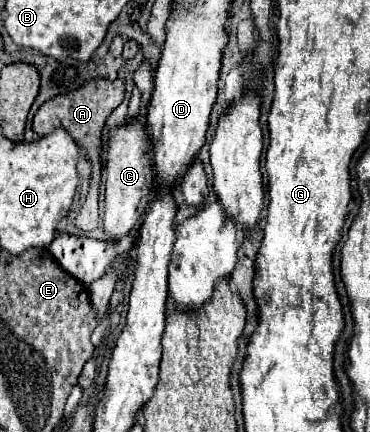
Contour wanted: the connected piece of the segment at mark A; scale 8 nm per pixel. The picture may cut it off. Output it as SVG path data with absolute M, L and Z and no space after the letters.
M117 77L113 81L111 79L93 79L93 81L87 81L85 85L81 85L81 89L75 89L73 93L57 95L57 97L49 99L45 105L41 105L41 109L33 117L33 131L37 135L43 137L43 135L55 131L57 127L63 127L85 149L85 155L93 163L93 173L91 173L91 185L89 185L87 201L85 201L81 213L75 219L75 225L79 229L83 229L83 231L91 231L91 229L97 229L101 225L99 205L97 205L99 183L101 183L101 169L103 169L103 161L101 161L101 153L103 153L103 147L101 147L101 131L103 131L105 119L111 115L111 111L123 99L125 99L125 81L123 81L123 77Z

